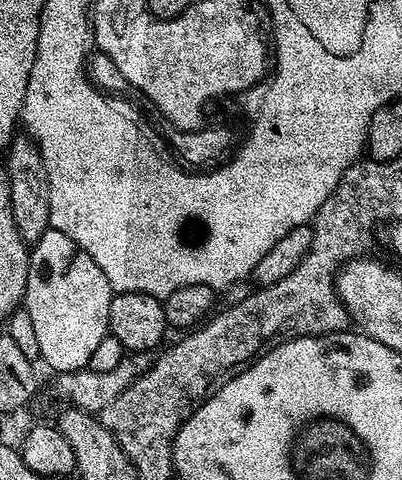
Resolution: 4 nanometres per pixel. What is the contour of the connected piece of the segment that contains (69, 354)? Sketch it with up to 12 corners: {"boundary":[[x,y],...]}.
{"boundary":[[64,233],[29,248],[24,310],[54,373],[89,368],[108,277]]}

